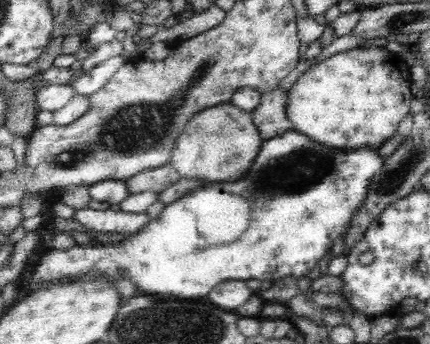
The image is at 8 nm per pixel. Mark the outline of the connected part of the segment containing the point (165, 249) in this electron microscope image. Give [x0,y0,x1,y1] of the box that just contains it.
[29,130,383,298]

